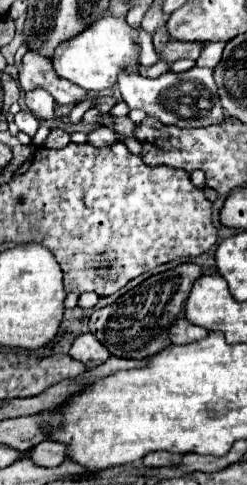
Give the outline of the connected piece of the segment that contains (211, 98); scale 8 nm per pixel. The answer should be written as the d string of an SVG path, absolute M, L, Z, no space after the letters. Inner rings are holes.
M191 68L181 74L165 72L159 78L151 80L141 74L133 72L121 72L119 76L119 90L123 96L123 102L127 102L129 110L141 108L147 116L159 118L165 126L179 126L179 128L201 128L201 126L213 126L219 122L225 122L225 110L219 102L217 86L213 80L211 68Z

